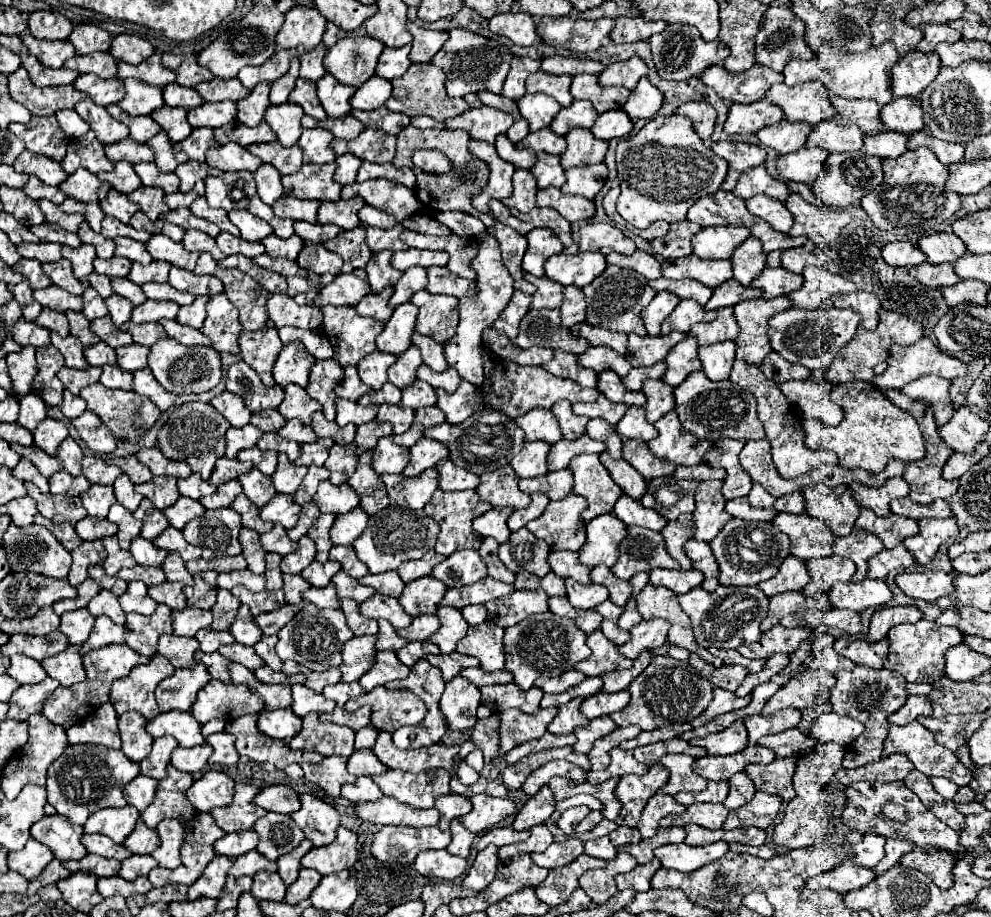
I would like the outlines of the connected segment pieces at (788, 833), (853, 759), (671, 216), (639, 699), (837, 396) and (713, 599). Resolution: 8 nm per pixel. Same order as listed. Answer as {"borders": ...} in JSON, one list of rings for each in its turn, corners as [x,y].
{"borders":[[[[817,743],[813,749],[797,753],[795,755],[795,775],[793,775],[793,787],[797,791],[795,799],[789,801],[787,809],[785,809],[785,817],[781,821],[781,825],[775,827],[775,833],[771,837],[771,841],[777,847],[787,847],[787,849],[799,849],[799,847],[809,847],[815,845],[823,839],[827,839],[829,835],[829,817],[827,817],[827,809],[825,809],[825,801],[823,801],[823,791],[827,789],[831,775],[835,775],[841,769],[841,759],[843,759],[845,749],[841,745],[835,743]]],[[[857,665],[853,671],[837,671],[835,677],[837,677],[837,683],[831,687],[833,711],[837,715],[857,719],[865,725],[865,733],[847,747],[843,767],[853,769],[853,767],[861,767],[867,763],[875,763],[881,759],[883,743],[889,733],[889,721],[887,721],[887,717],[891,713],[889,701],[893,701],[893,711],[897,711],[907,701],[907,697],[909,697],[905,691],[907,681],[905,681],[905,677],[901,677],[895,671],[887,671],[887,669],[877,671],[877,669],[869,669],[869,667],[861,667],[861,665]]],[[[653,117],[637,135],[621,139],[617,145],[617,179],[621,183],[617,211],[627,223],[639,229],[649,227],[657,219],[669,223],[683,221],[687,209],[699,197],[715,193],[725,175],[727,161],[697,137],[689,117]]],[[[669,655],[665,657],[651,657],[651,663],[647,669],[635,677],[635,681],[629,685],[631,701],[629,705],[613,713],[611,719],[615,721],[617,727],[629,727],[637,725],[643,731],[651,731],[661,725],[671,725],[671,723],[689,723],[697,715],[701,715],[707,705],[711,703],[711,693],[713,687],[707,679],[703,679],[687,661],[675,661]]],[[[865,381],[839,383],[831,389],[831,401],[843,409],[845,413],[843,421],[837,427],[825,427],[817,419],[803,421],[805,443],[811,449],[835,451],[839,457],[839,465],[843,469],[865,469],[875,475],[883,471],[887,461],[891,459],[901,459],[909,463],[925,455],[923,437],[915,417],[911,417],[911,413],[905,413],[905,409],[891,405],[883,391],[879,391],[873,383]]],[[[719,585],[713,593],[707,593],[701,587],[691,589],[689,593],[679,595],[681,609],[689,615],[695,639],[701,647],[717,649],[737,649],[739,645],[753,643],[761,639],[759,623],[767,615],[769,599],[757,587],[723,587]]]]}

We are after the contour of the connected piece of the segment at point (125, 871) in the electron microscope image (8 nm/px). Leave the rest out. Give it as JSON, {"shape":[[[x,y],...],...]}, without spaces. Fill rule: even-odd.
{"shape":[[[131,855],[121,863],[119,875],[127,881],[135,881],[141,875],[147,875],[151,869],[157,867],[157,861],[151,855]]]}

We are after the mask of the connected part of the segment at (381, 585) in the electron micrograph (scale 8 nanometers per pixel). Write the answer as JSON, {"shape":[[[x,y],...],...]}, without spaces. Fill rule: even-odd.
{"shape":[[[387,571],[387,573],[379,573],[379,575],[373,575],[373,573],[367,573],[365,577],[359,579],[363,585],[369,585],[373,587],[377,593],[381,595],[389,595],[389,597],[399,597],[405,583],[401,581],[401,577],[397,575],[397,571]]]}

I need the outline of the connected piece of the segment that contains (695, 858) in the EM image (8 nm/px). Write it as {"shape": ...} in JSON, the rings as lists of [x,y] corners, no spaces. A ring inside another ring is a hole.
{"shape":[[[717,841],[717,843],[707,845],[707,847],[689,847],[685,843],[677,843],[677,845],[657,847],[655,857],[667,869],[691,873],[691,871],[699,869],[701,865],[707,865],[711,861],[721,859],[727,851],[729,851],[729,845],[725,841]]]}

